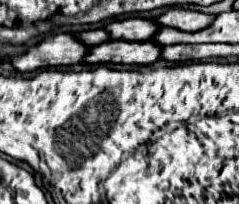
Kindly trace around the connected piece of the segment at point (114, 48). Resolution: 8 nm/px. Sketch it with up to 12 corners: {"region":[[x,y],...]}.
{"region":[[103,42],[89,50],[89,64],[153,64],[153,42]]}

